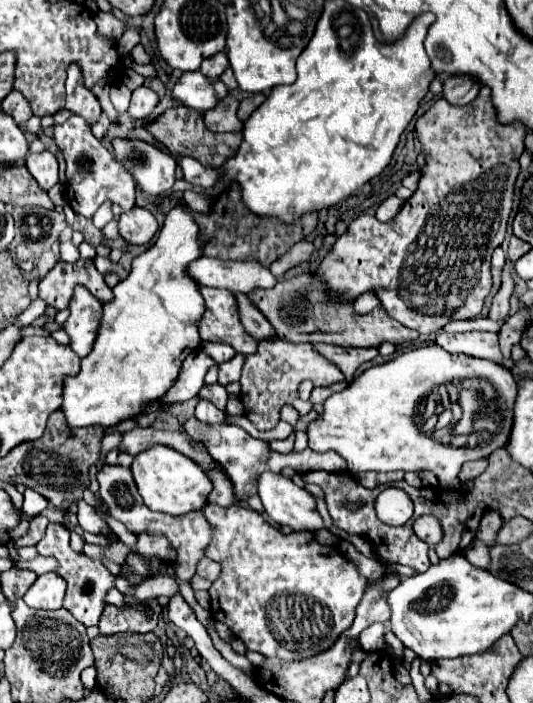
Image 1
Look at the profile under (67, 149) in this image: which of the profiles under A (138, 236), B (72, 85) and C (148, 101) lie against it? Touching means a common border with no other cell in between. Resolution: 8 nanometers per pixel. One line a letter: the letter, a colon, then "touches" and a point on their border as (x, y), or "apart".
A: touches (131, 209)
B: touches (83, 119)
C: apart

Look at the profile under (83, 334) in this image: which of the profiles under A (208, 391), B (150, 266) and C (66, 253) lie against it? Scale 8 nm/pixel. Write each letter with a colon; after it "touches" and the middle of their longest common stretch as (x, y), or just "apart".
A: apart
B: touches (96, 332)
C: apart

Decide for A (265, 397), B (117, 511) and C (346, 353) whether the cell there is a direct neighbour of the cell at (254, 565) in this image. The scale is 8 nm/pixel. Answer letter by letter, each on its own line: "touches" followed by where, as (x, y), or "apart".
A: apart
B: touches (211, 530)
C: apart

